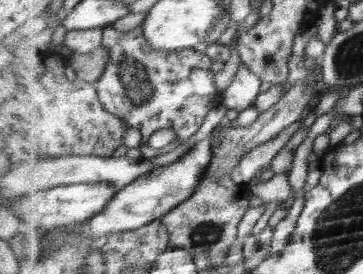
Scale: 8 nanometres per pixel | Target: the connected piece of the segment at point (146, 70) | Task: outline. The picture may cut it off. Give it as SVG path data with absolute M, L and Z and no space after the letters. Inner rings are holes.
M143 26L131 31L105 27L104 46L110 48L111 61L96 82L100 99L106 109L140 130L143 136L139 146L142 157L152 159L167 154L194 138L218 103L220 90L215 82L215 72L211 69L214 58L204 48L157 51ZM163 128L173 128L177 140L162 149L152 148L149 146L151 136Z

